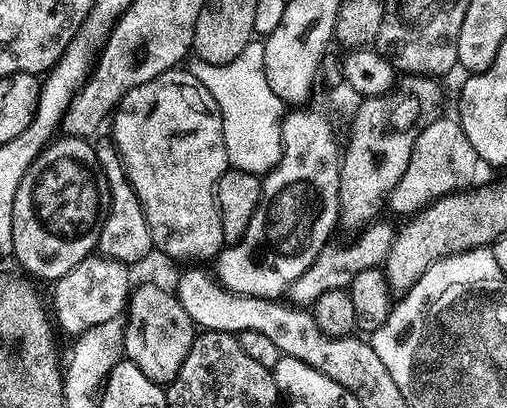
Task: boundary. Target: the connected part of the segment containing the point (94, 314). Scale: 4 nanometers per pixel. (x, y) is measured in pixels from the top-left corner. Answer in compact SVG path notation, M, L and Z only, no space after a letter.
M91 255L79 262L70 273L63 275L53 286L55 289L52 311L55 326L61 332L64 330L69 337L77 337L86 330L120 317L132 291L128 271L129 268L125 264L107 260L100 255Z

